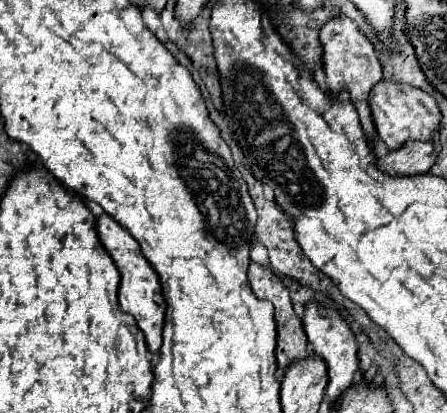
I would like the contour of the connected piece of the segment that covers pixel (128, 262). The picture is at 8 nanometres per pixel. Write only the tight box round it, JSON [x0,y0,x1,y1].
[96,213,166,353]

